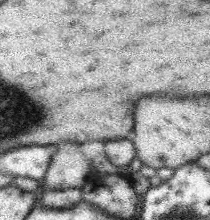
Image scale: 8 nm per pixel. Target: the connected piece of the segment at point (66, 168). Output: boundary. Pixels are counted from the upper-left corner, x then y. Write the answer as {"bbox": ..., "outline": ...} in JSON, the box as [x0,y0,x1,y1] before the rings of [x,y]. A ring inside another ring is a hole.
{"bbox":[40,143,91,189],"outline":[[[62,143],[52,154],[40,184],[45,189],[82,188],[88,180],[91,166],[78,149],[78,143]]]}

